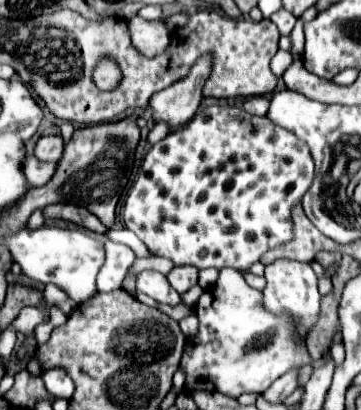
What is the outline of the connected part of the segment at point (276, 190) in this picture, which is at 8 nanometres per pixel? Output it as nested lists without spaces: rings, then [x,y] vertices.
[[[211,106],[211,108],[201,108],[191,122],[187,122],[185,126],[175,128],[173,132],[169,132],[163,140],[159,140],[145,156],[143,164],[141,164],[141,172],[135,180],[135,184],[131,186],[131,190],[127,192],[125,204],[123,204],[123,224],[133,230],[143,242],[145,246],[157,254],[157,256],[165,256],[169,260],[173,260],[175,266],[183,266],[183,264],[193,264],[199,270],[203,268],[237,268],[237,270],[245,270],[249,268],[253,262],[257,262],[261,258],[261,254],[265,254],[267,250],[271,250],[273,246],[279,246],[283,242],[287,242],[293,234],[293,222],[291,222],[291,206],[295,206],[297,202],[301,202],[305,190],[309,190],[311,182],[315,176],[315,166],[313,166],[313,158],[307,150],[307,146],[297,140],[297,136],[289,134],[285,128],[277,128],[273,126],[273,122],[269,122],[269,118],[261,118],[261,116],[251,116],[247,114],[243,108],[239,106]]]

